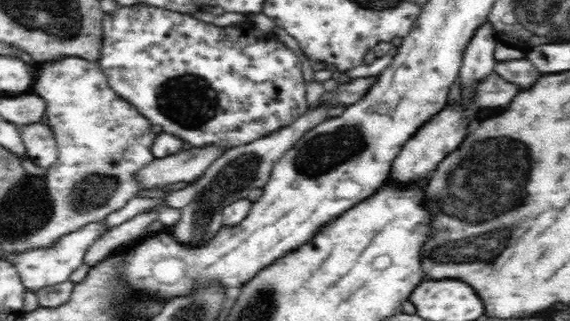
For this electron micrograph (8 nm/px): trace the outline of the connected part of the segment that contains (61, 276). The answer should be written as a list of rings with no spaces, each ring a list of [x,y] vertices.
[[[105,221],[91,222],[79,230],[71,232],[59,238],[53,248],[33,248],[33,254],[25,254],[21,262],[17,262],[17,272],[29,292],[39,292],[45,286],[55,286],[61,282],[67,282],[69,276],[83,264],[83,256],[89,247],[99,238],[107,234],[109,228],[105,226]]]

